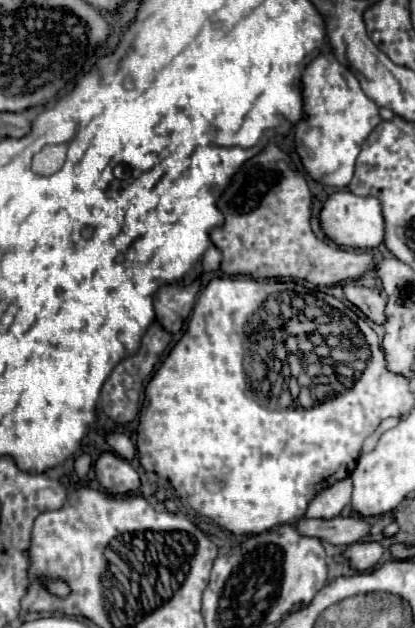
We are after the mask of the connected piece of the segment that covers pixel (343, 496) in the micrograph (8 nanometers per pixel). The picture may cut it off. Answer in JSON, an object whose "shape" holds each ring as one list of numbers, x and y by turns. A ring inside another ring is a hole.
{"shape":[[343,478,339,480,339,484,325,488,315,496,315,500,311,500,305,518,321,518,321,520,337,518,349,502,351,502,351,480]]}

